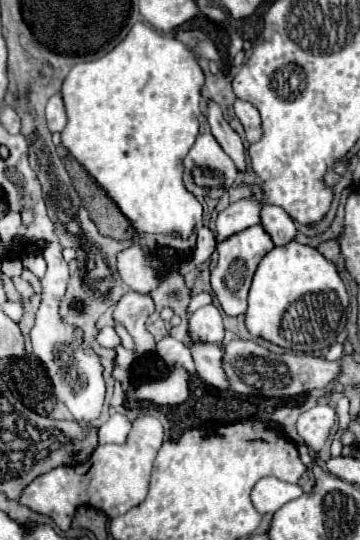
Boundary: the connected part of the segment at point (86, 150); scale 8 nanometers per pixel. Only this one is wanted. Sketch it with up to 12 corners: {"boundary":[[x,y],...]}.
{"boundary":[[136,23],[62,85],[62,145],[136,233],[188,239],[204,73]]}

